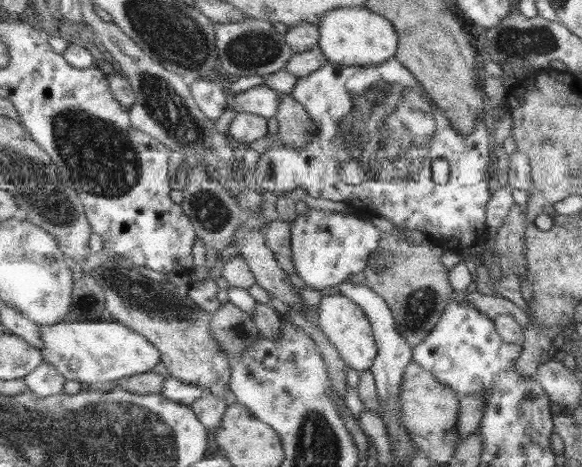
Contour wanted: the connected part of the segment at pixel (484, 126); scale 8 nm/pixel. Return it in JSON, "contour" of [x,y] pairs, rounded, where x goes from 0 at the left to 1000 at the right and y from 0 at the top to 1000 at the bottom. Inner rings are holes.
{"contour":[[[675,122],[675,131],[665,128],[658,137],[639,141],[601,141],[562,133],[536,158],[515,165],[509,182],[510,186],[503,191],[500,203],[529,236],[531,246],[540,255],[541,268],[546,272],[546,287],[533,302],[531,310],[514,319],[488,310],[488,302],[474,289],[466,319],[442,345],[442,360],[433,373],[435,385],[450,403],[476,418],[488,418],[495,409],[503,409],[503,405],[514,405],[515,400],[524,405],[536,422],[586,430],[600,445],[625,460],[649,456],[662,465],[662,469],[674,473],[686,488],[699,493],[716,490],[716,495],[723,495],[737,510],[739,518],[765,533],[780,533],[787,542],[792,540],[792,533],[802,533],[802,529],[823,522],[826,512],[838,512],[835,495],[837,445],[845,424],[844,409],[840,409],[840,383],[844,383],[840,375],[840,289],[844,289],[845,276],[842,261],[821,255],[816,281],[809,289],[792,289],[775,268],[773,255],[763,244],[763,233],[758,233],[758,227],[744,216],[744,210],[737,210],[735,195],[720,178],[720,171],[696,139],[689,139],[679,122]],[[751,338],[766,340],[773,353],[771,385],[765,394],[746,392],[744,383],[741,383],[741,345]]]}

